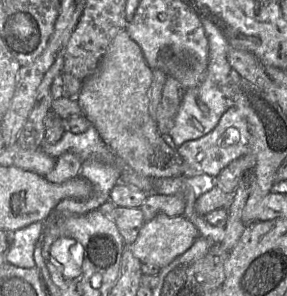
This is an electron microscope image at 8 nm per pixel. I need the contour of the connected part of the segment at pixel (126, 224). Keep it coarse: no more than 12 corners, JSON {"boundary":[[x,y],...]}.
{"boundary":[[110,200],[96,208],[132,244],[144,225],[140,207],[121,207]]}

